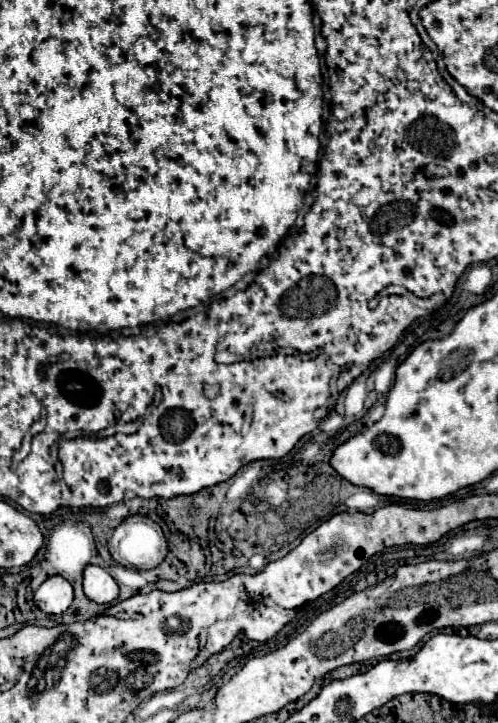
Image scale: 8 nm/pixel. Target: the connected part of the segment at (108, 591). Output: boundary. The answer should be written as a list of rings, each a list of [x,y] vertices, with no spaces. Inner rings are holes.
[[[89,565],[85,569],[85,579],[83,579],[83,591],[85,595],[101,605],[109,605],[117,599],[119,595],[119,585],[115,579],[99,565]]]

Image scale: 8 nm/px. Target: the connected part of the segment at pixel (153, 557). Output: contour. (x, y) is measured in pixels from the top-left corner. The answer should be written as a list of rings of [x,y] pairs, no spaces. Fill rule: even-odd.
[[[145,515],[127,517],[109,539],[111,557],[133,569],[153,569],[167,555],[167,541],[161,527]]]

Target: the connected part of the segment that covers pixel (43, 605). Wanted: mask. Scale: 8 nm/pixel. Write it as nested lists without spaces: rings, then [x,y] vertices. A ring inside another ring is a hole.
[[[53,575],[35,591],[35,605],[43,613],[61,615],[73,601],[73,587],[61,575]]]

